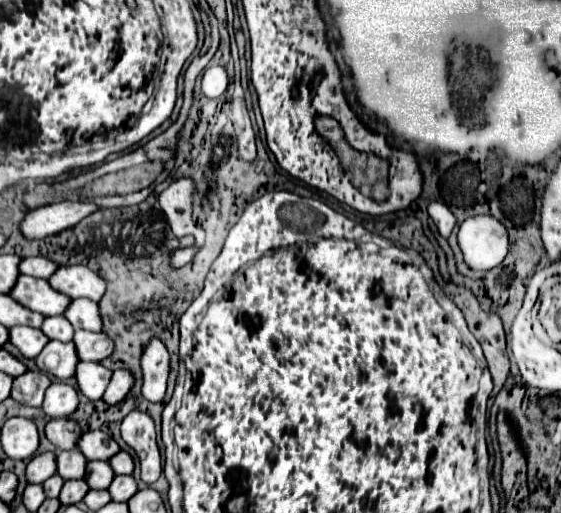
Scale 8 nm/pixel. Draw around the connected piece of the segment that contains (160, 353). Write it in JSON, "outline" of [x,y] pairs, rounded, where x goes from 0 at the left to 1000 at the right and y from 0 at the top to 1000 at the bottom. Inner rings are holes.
{"outline":[[[278,657],[264,665],[250,696],[253,715],[253,774],[267,786],[285,786],[296,762],[299,739],[299,684]]]}

